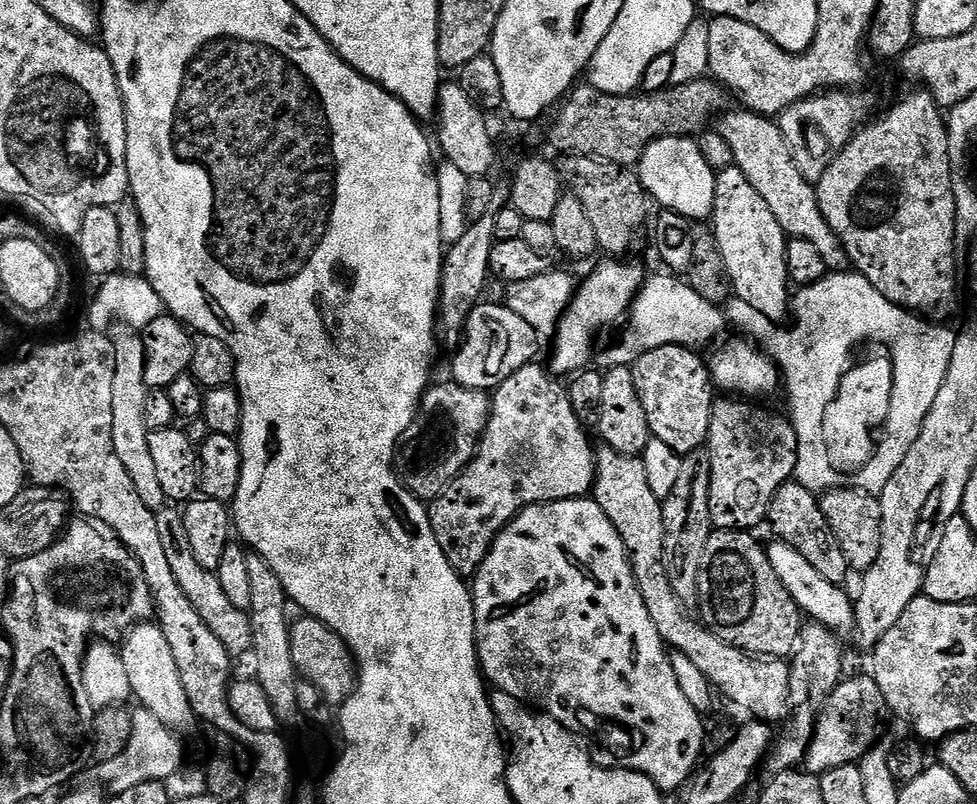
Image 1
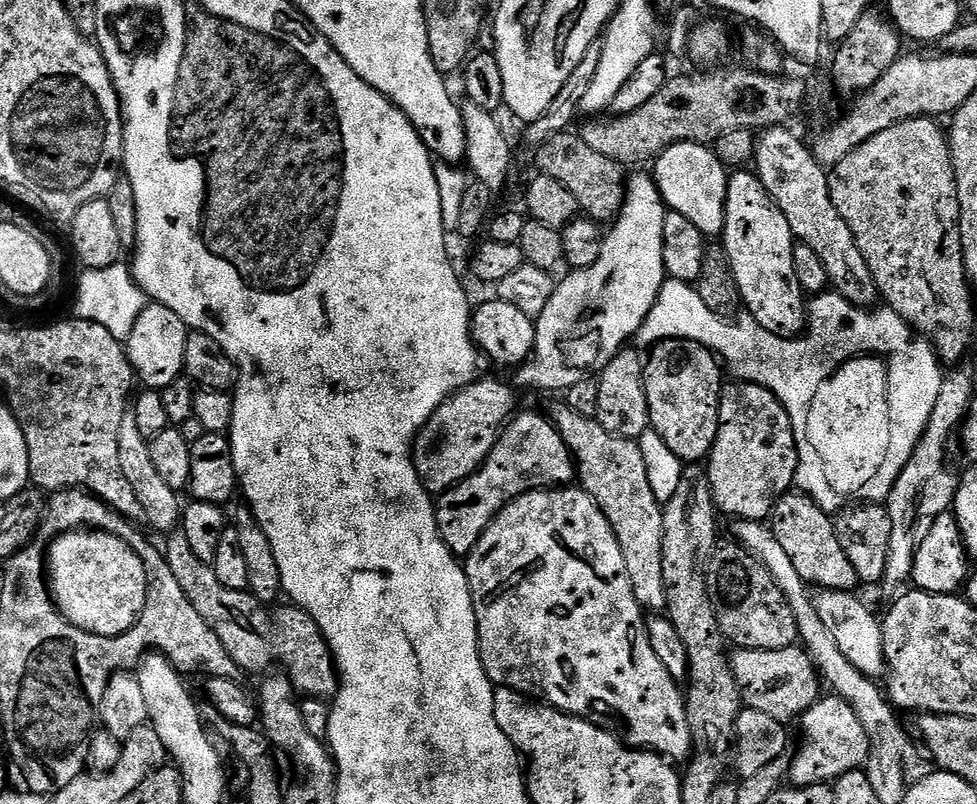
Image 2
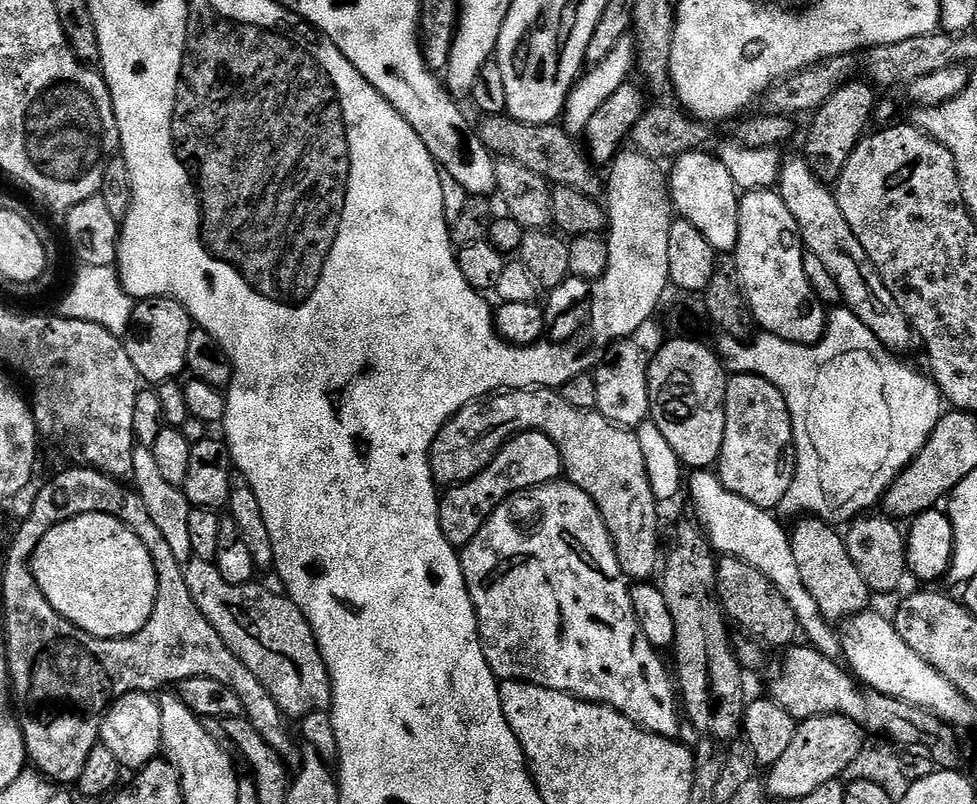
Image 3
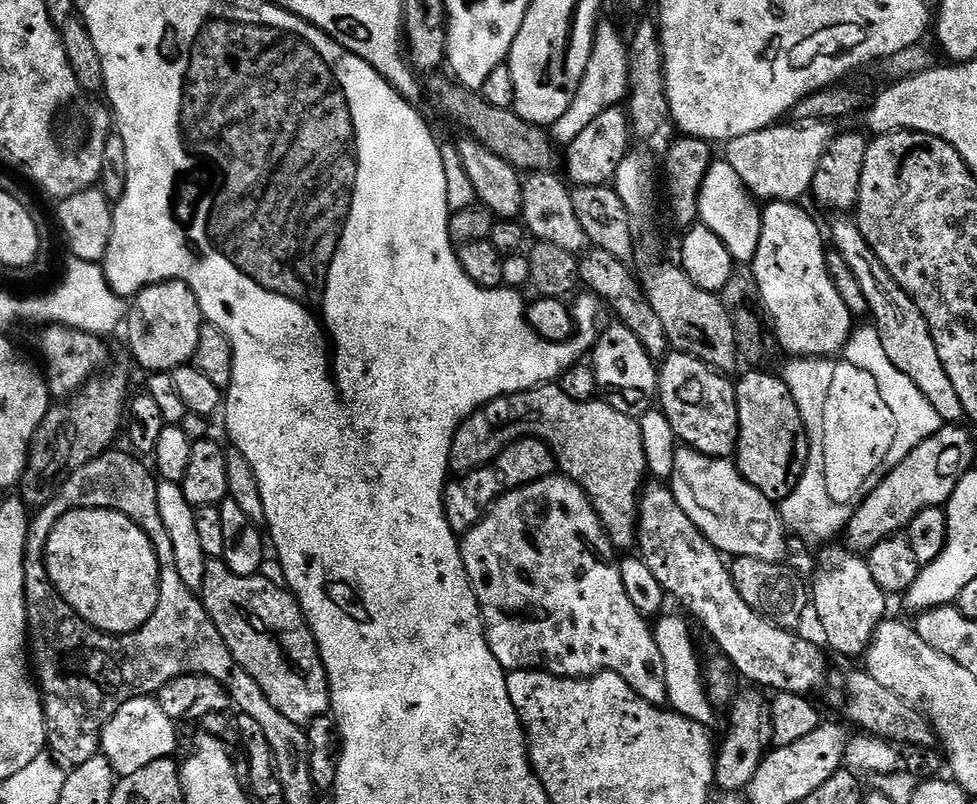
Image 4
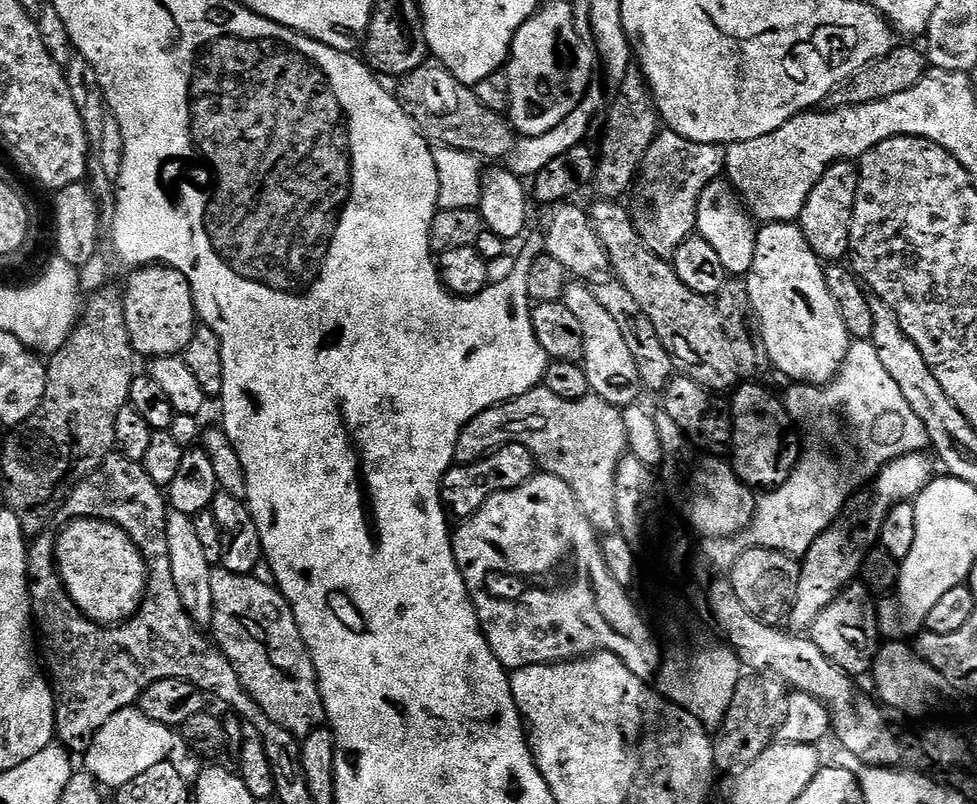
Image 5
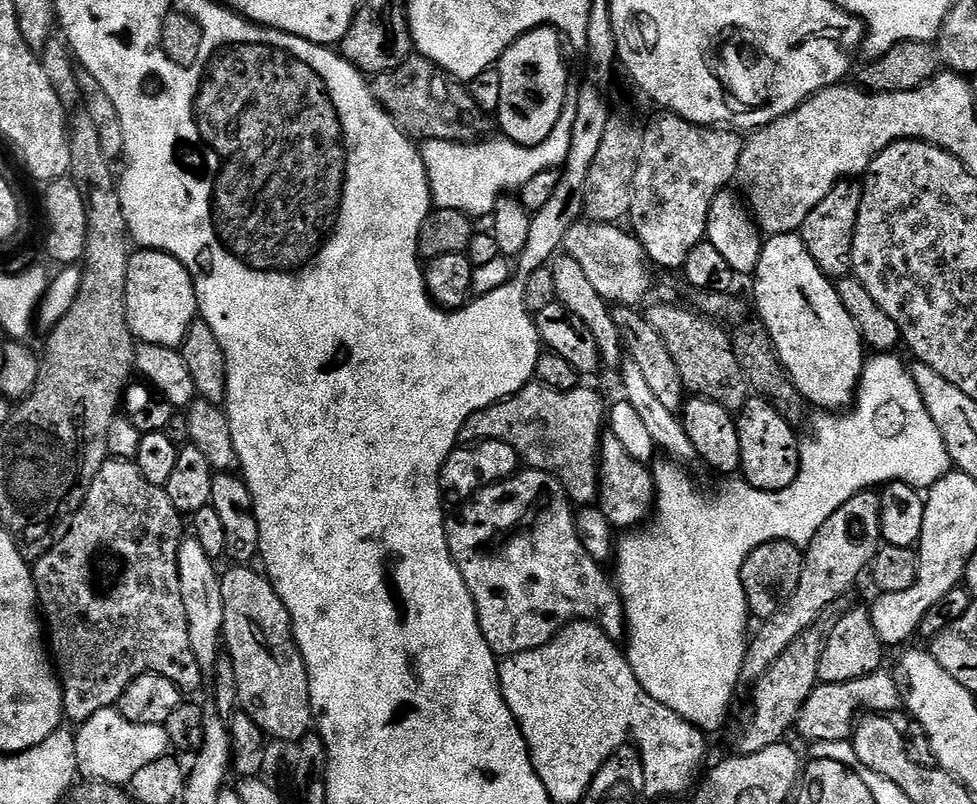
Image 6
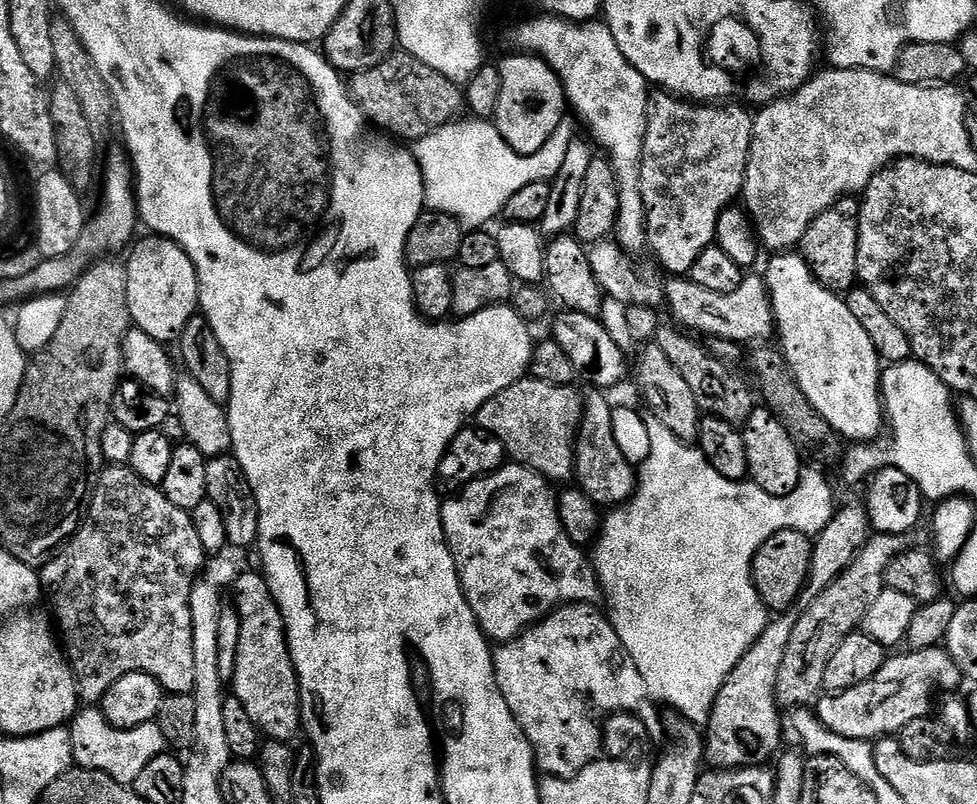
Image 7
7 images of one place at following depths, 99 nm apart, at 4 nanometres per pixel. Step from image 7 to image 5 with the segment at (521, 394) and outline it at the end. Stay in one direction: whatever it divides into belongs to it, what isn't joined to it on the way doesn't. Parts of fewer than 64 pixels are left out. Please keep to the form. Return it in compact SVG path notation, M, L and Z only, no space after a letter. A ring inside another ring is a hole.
M537 386L518 398L507 400L504 404L495 404L471 420L458 434L455 463L473 464L501 444L526 446L526 450L530 450L530 454L536 460L540 472L548 472L554 478L562 478L562 482L570 486L584 516L593 521L611 521L615 517L614 478L618 462L625 455L628 446L624 414L621 409L591 394L580 400L567 400L558 398L558 394L550 394L550 390L542 386Z

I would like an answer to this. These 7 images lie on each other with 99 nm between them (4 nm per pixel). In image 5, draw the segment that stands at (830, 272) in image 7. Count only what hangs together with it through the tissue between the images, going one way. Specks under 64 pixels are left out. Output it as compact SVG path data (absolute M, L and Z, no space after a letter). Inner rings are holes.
M855 163L831 164L822 174L822 178L818 178L814 190L810 190L806 206L802 206L798 221L800 229L806 242L810 242L810 250L814 250L821 262L840 262L847 257L859 181L860 174Z

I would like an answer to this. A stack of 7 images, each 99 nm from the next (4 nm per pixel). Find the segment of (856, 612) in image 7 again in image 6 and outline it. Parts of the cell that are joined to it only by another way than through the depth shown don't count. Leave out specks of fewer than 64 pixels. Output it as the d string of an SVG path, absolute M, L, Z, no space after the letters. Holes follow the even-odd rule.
M819 627L807 628L770 666L770 670L761 680L755 681L752 692L752 720L748 720L732 736L732 744L741 756L758 754L766 746L774 746L785 739L789 731L795 729L796 719L820 678L820 659L824 649L823 631Z

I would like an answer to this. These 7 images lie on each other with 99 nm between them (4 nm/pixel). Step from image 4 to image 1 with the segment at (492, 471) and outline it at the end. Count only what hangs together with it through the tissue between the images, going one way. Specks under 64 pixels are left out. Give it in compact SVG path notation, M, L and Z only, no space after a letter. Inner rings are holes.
M539 362L528 363L498 385L490 396L488 425L476 457L450 482L450 486L428 508L430 526L442 554L465 578L475 577L498 533L523 508L531 504L549 504L559 500L579 500L593 491L596 482L596 453L588 441L589 433L574 418L567 387L547 367Z

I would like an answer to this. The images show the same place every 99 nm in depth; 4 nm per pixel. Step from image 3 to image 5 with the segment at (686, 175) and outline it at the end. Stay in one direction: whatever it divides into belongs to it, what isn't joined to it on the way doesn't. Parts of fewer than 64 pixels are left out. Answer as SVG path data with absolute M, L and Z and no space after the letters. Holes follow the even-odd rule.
M727 179L712 180L710 186L702 190L702 198L698 202L696 232L702 238L706 238L710 246L714 246L714 251L717 252L718 258L722 258L722 266L726 266L729 277L747 277L754 262L757 231L752 213L741 200L740 193L728 183Z

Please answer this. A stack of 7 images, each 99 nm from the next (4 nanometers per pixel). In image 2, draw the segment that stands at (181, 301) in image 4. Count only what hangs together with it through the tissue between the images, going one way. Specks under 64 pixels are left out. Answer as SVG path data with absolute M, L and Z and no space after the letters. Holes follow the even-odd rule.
M148 302L145 305L126 341L127 356L135 372L135 379L140 384L144 383L145 389L159 390L170 386L170 382L181 379L186 362L186 338L189 331L190 329L182 322L182 318L178 318L178 314L174 314L174 310L155 302Z

